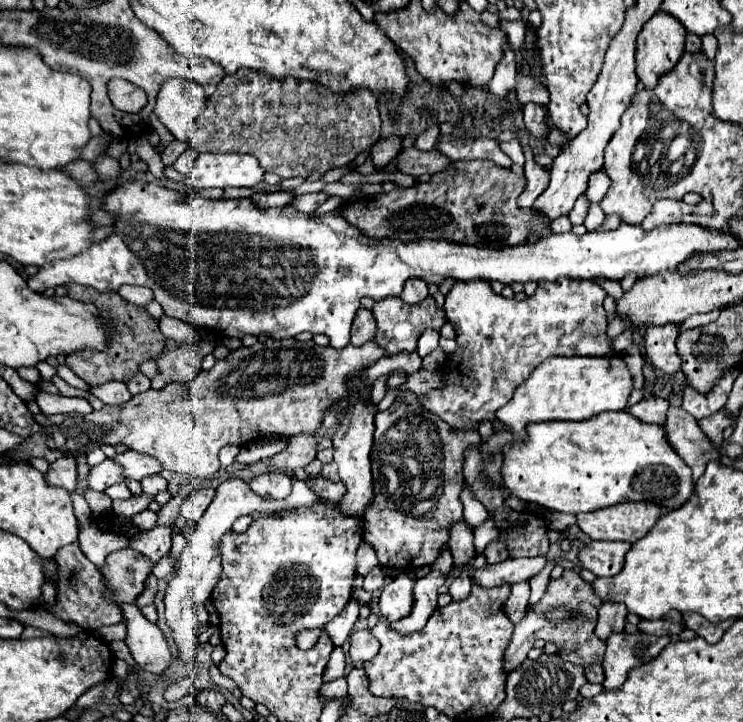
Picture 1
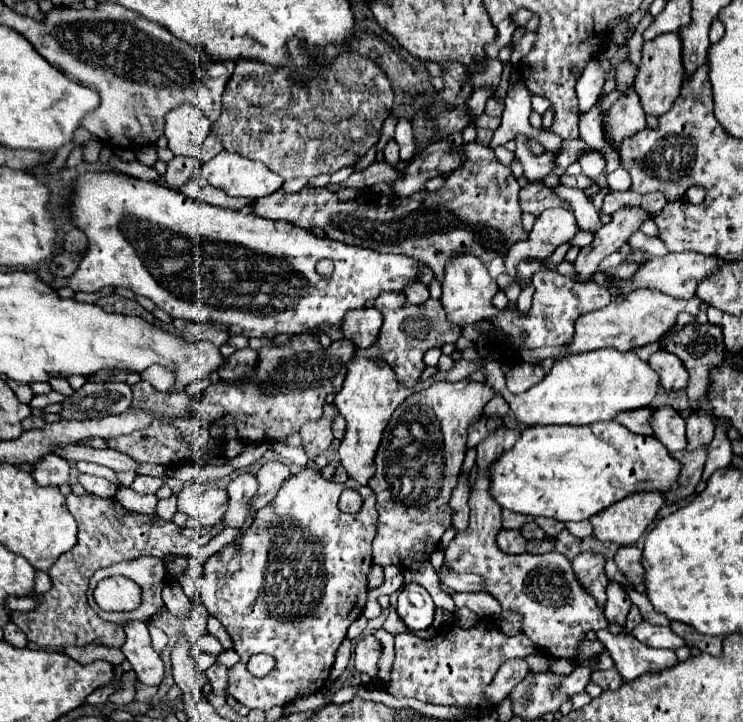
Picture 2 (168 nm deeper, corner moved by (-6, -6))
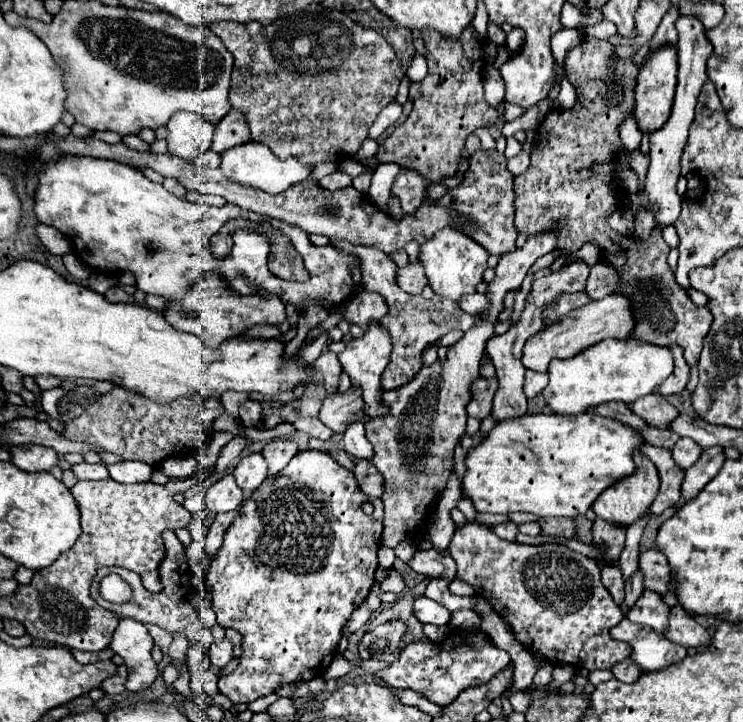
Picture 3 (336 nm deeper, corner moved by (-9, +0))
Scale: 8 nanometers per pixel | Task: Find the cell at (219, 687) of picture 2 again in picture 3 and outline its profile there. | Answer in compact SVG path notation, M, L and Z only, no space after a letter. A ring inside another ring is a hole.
M220 641L220 643L212 643L210 647L210 661L212 665L216 665L218 669L226 667L232 661L232 643L230 641Z

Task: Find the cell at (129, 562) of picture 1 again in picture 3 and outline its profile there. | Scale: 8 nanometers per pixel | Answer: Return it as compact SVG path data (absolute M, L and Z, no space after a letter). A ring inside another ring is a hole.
M164 531L164 545L166 545L166 555L158 567L160 571L160 583L162 583L162 591L160 593L150 593L142 587L140 583L140 575L130 571L130 569L124 569L124 567L100 567L98 573L94 575L94 581L92 581L90 593L94 601L112 613L116 613L120 619L122 617L130 617L130 619L136 619L140 623L156 623L160 627L164 627L166 631L170 633L178 633L178 631L184 631L192 645L200 645L204 649L208 649L212 645L212 633L208 629L204 629L200 617L198 617L198 611L196 611L196 605L188 605L186 601L186 593L188 593L188 587L184 589L184 575L190 575L190 565L188 565L188 557L186 557L186 549L182 547L182 543L178 541L178 537L174 535L174 531ZM108 573L118 573L122 575L134 589L134 595L128 603L124 605L114 605L100 596L100 581L104 575Z

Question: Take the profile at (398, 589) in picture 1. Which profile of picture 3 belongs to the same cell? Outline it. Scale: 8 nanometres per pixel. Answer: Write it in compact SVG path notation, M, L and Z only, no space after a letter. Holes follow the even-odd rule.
M426 595L414 597L414 617L420 623L432 623L432 625L446 625L450 621L450 611L442 607L440 603L428 599Z

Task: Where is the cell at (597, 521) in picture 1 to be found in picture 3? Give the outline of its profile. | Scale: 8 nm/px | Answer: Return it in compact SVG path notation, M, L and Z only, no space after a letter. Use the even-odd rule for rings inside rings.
M634 455L634 463L636 463L636 471L634 475L616 481L612 487L608 487L592 505L594 513L610 523L618 523L622 527L628 527L630 523L642 519L644 515L648 515L650 503L654 503L654 499L658 497L660 491L660 479L658 479L658 471L654 467L654 463L646 457L646 455Z

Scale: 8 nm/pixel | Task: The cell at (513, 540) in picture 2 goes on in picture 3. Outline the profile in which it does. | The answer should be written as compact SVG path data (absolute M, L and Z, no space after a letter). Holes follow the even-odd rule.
M508 521L508 523L502 523L502 525L496 525L494 529L496 529L496 533L498 533L502 539L508 539L508 541L516 541L516 535L518 535L518 527L516 527L512 521Z

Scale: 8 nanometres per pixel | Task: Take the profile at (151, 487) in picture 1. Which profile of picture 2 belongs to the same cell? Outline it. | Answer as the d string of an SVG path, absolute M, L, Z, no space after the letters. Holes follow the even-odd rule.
M137 475L137 477L135 477L135 481L131 483L131 489L133 489L133 491L137 491L137 493L145 493L145 495L149 495L149 493L155 493L161 485L165 485L165 481L163 481L163 479L159 479L159 477Z

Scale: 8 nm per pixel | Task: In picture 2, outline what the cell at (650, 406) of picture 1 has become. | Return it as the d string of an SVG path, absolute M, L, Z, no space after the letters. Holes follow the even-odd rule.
M651 409L623 412L615 420L630 431L641 433L641 435L651 435L651 425L647 425L647 417L651 417Z

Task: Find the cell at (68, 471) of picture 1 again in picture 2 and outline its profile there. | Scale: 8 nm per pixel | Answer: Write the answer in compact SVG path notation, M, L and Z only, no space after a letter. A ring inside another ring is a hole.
M47 455L33 465L31 477L37 485L61 485L69 479L69 465L57 455Z

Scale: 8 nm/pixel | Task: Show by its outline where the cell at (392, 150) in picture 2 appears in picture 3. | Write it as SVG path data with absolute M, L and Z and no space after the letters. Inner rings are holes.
M468 27L462 33L462 39L458 39L454 43L456 45L436 45L436 41L434 43L426 43L426 47L428 47L428 55L426 55L428 75L422 81L410 85L410 99L414 103L414 109L408 115L408 119L400 127L396 127L394 133L378 147L378 153L376 153L380 163L398 163L400 167L416 169L430 183L438 183L438 179L442 179L444 175L454 175L456 169L458 169L460 151L464 147L466 137L474 129L490 127L498 119L498 111L484 101L484 87L482 87L484 47L478 45L474 29Z

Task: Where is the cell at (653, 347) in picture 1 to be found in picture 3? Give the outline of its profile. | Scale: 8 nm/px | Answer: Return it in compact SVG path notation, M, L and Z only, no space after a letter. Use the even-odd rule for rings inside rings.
M674 345L674 347L670 347L670 351L672 351L672 357L674 357L674 371L672 371L670 377L660 385L660 393L662 393L662 395L680 393L680 391L686 387L688 379L690 379L690 369L688 369L688 365L686 365L686 361L684 361L684 357L682 357L682 347Z

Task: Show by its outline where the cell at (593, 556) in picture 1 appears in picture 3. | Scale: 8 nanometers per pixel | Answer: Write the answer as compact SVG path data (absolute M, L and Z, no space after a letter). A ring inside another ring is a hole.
M648 549L640 553L638 559L638 569L644 575L644 587L650 591L656 591L660 595L664 595L668 591L668 561L666 557L656 551L656 549Z

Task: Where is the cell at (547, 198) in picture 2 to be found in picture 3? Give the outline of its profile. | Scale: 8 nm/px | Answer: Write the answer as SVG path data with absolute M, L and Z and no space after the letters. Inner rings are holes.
M586 37L582 41L582 45L568 51L568 55L566 55L566 75L578 91L578 103L570 111L552 109L546 115L546 119L542 121L542 125L538 127L540 147L532 153L532 163L530 163L528 171L518 175L516 181L514 181L514 187L516 187L516 229L520 233L526 233L526 235L536 235L536 233L542 233L542 231L556 227L558 233L560 233L558 235L558 247L562 249L562 253L568 253L568 255L572 255L576 249L580 249L586 241L594 241L604 251L602 261L614 265L622 275L622 283L616 291L628 293L630 299L632 299L632 309L634 309L634 319L636 319L634 337L642 339L646 343L664 345L664 347L676 343L684 349L686 363L690 367L696 367L698 355L702 351L704 337L710 331L712 315L710 315L708 307L694 305L688 291L684 291L676 283L674 271L670 269L670 265L666 261L670 247L662 239L660 227L654 227L654 231L650 233L650 237L646 241L638 241L638 239L624 237L624 235L616 233L606 223L606 217L616 207L622 205L624 193L620 191L618 183L614 179L606 179L602 175L594 175L592 179L586 179L586 181L582 181L576 175L580 169L588 169L594 161L602 161L602 163L614 161L616 151L622 145L616 127L620 125L624 115L634 107L634 85L636 85L638 67L630 59L614 59L614 47L608 41L598 41L598 39Z

